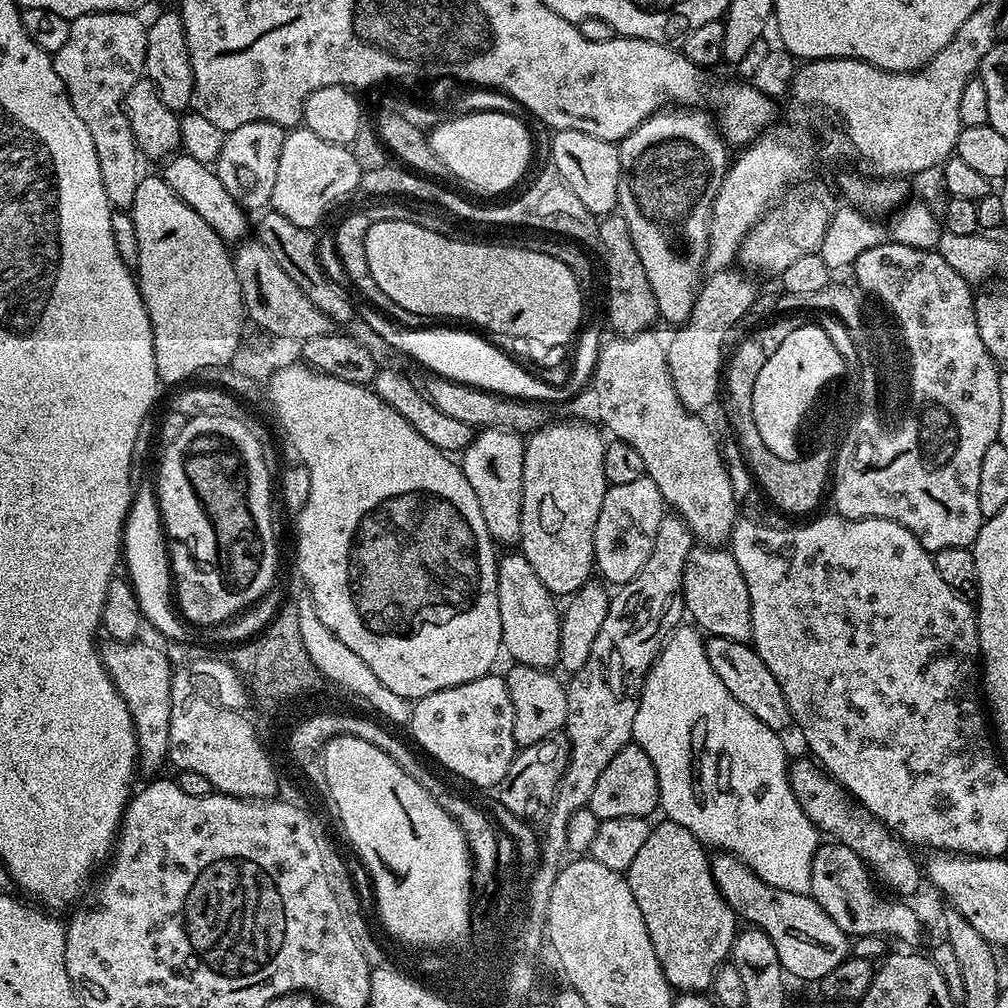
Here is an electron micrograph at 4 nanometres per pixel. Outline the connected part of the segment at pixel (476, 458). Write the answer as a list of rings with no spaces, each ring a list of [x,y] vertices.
[[[485,428],[477,431],[462,453],[462,467],[466,482],[482,506],[482,518],[486,518],[486,530],[490,530],[497,545],[519,545],[522,534],[522,462],[525,437],[519,432],[504,428]]]

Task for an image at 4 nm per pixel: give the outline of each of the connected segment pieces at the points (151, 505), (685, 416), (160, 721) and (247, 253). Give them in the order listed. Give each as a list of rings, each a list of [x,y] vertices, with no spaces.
[[[143,479],[135,487],[131,508],[124,523],[122,558],[129,574],[128,581],[135,590],[139,610],[145,621],[151,624],[166,640],[186,642],[190,634],[187,623],[179,616],[173,606],[174,580],[171,575],[171,561],[168,555],[167,537],[163,520],[160,516],[159,499],[155,493],[155,485],[149,479]]]
[[[655,331],[639,332],[633,336],[616,336],[605,343],[596,359],[590,390],[597,399],[595,415],[605,429],[609,428],[615,439],[626,442],[638,450],[644,463],[644,474],[658,486],[665,505],[675,515],[681,516],[693,537],[704,546],[724,546],[729,543],[735,526],[737,493],[733,491],[728,468],[724,463],[721,441],[716,441],[712,428],[703,415],[689,412],[674,390],[668,369],[668,350],[665,341],[655,336]]]
[[[108,640],[100,648],[100,657],[105,670],[110,674],[118,694],[126,702],[136,727],[138,764],[148,774],[156,774],[168,760],[170,742],[170,686],[174,665],[168,661],[167,651],[152,644],[140,644],[126,640]]]
[[[255,238],[245,239],[237,243],[232,256],[232,264],[238,274],[238,286],[244,299],[244,310],[249,321],[252,320],[264,332],[269,332],[277,341],[303,342],[310,338],[318,338],[322,334],[333,331],[334,325],[326,314],[294,286],[290,274],[274,262],[274,254],[266,250],[266,246]]]

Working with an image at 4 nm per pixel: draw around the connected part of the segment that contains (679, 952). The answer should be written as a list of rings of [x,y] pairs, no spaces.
[[[661,819],[661,824],[651,829],[634,862],[630,862],[626,879],[638,910],[646,922],[654,954],[662,966],[666,982],[677,993],[707,993],[712,987],[712,979],[720,964],[725,963],[732,955],[732,944],[736,941],[738,917],[731,906],[724,901],[718,886],[712,877],[712,862],[705,845],[690,830],[678,826],[673,820]]]

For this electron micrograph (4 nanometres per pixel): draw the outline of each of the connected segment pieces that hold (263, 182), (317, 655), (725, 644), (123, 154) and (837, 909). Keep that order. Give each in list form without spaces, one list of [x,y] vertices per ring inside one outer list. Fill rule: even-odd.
[[[246,122],[246,126],[238,126],[238,130],[225,135],[222,154],[218,154],[214,171],[222,186],[230,190],[230,194],[245,210],[263,209],[271,201],[285,135],[285,129],[274,122]]]
[[[311,596],[306,600],[300,600],[299,625],[304,636],[304,644],[308,644],[310,662],[314,662],[314,666],[325,681],[333,680],[338,687],[345,688],[346,691],[353,692],[356,696],[361,696],[374,711],[381,712],[392,724],[407,725],[411,721],[412,704],[404,697],[394,694],[394,690],[390,690],[390,686],[381,682],[378,674],[374,674],[374,670],[370,670],[370,666],[366,666],[366,662],[362,662],[362,658],[358,658],[358,654],[354,654],[354,650],[346,646],[346,642],[339,640],[328,629],[322,622],[322,618],[318,618]]]
[[[717,636],[709,637],[705,641],[705,648],[708,661],[714,666],[718,678],[722,678],[722,686],[726,686],[726,690],[730,690],[730,694],[734,694],[734,698],[738,698],[738,702],[742,702],[742,706],[754,714],[754,718],[762,718],[770,730],[779,733],[785,731],[787,724],[793,723],[792,711],[782,694],[782,686],[778,686],[778,678],[770,674],[766,662],[762,662],[755,648]]]
[[[95,12],[80,16],[71,21],[70,35],[66,37],[62,50],[52,56],[52,65],[68,91],[74,114],[78,114],[82,122],[86,122],[86,130],[90,130],[90,138],[94,138],[94,154],[98,154],[98,170],[102,170],[102,190],[106,190],[106,198],[116,210],[131,209],[142,175],[140,149],[134,142],[128,115],[124,113],[124,99],[130,86],[134,86],[134,82],[145,75],[148,29],[145,21],[140,21],[138,17],[136,12]]]
[[[824,842],[821,848],[817,847],[812,853],[812,869],[810,882],[812,883],[811,896],[834,918],[836,923],[848,937],[880,936],[889,941],[901,940],[901,945],[912,946],[919,936],[922,936],[922,927],[918,915],[912,909],[911,903],[901,902],[876,893],[877,885],[873,883],[873,873],[864,864],[854,850],[839,842]]]

